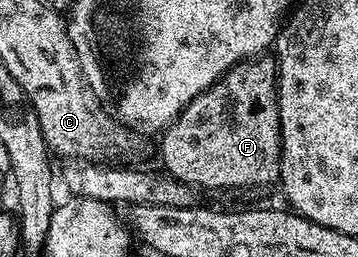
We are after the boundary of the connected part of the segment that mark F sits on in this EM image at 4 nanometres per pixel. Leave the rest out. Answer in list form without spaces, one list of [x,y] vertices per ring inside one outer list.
[[[261,55],[255,59],[249,59],[241,64],[235,65],[231,71],[224,74],[220,80],[215,81],[202,95],[198,95],[187,107],[177,115],[175,121],[163,130],[160,141],[160,157],[164,160],[163,168],[168,176],[181,181],[183,185],[191,185],[200,189],[244,189],[247,185],[268,185],[275,182],[280,175],[280,108],[276,98],[276,79],[278,76],[278,65],[271,56]]]

